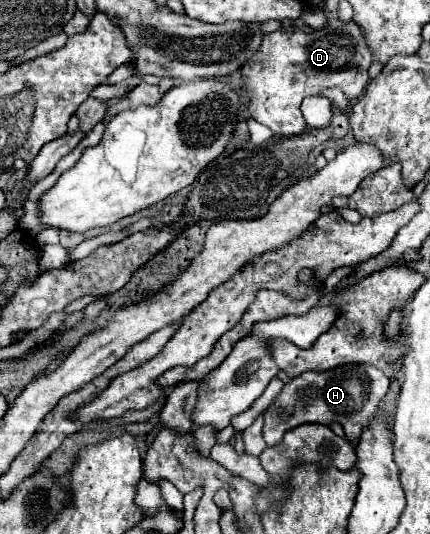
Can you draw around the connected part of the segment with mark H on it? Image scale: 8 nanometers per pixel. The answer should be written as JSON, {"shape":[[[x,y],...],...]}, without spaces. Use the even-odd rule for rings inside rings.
{"shape":[[[344,365],[324,373],[314,373],[314,371],[304,373],[296,379],[290,379],[282,387],[280,395],[266,409],[262,437],[266,445],[276,445],[282,441],[286,431],[298,425],[304,423],[328,425],[330,421],[338,421],[344,427],[348,441],[356,445],[360,441],[364,427],[368,427],[372,415],[376,413],[380,399],[386,395],[388,387],[390,379],[384,377],[384,373],[380,373],[376,367],[368,365]]]}

